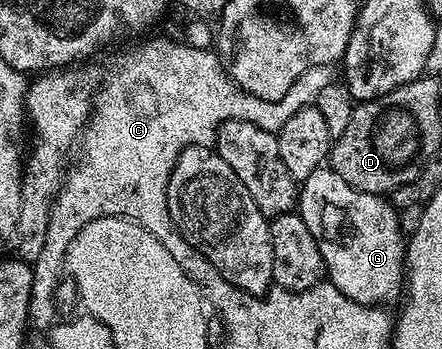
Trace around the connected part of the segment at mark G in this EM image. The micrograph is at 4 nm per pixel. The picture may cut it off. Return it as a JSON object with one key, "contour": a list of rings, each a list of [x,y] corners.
{"contour":[[[323,165],[312,177],[301,180],[296,211],[320,245],[328,282],[344,297],[373,307],[403,294],[407,240],[398,224],[399,212],[389,198],[364,193]]]}

